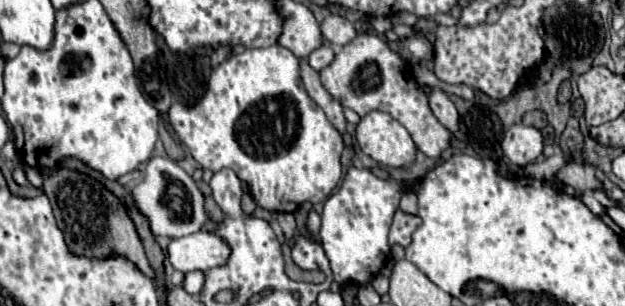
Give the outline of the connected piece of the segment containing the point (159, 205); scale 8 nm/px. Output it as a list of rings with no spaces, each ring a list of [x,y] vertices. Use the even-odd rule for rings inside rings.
[[[151,158],[145,168],[145,178],[131,190],[137,208],[149,218],[151,232],[155,236],[181,238],[195,234],[207,222],[207,214],[203,208],[203,194],[195,186],[193,178],[185,174],[185,170],[171,158]]]

